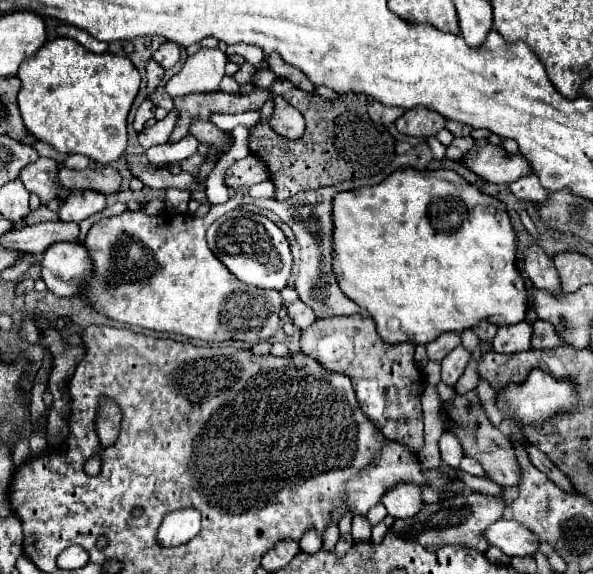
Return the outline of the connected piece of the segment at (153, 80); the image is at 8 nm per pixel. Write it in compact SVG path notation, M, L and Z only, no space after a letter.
M150 59L150 61L148 61L148 65L146 65L146 73L148 73L148 87L156 89L156 87L162 83L164 69L162 69L154 59Z

